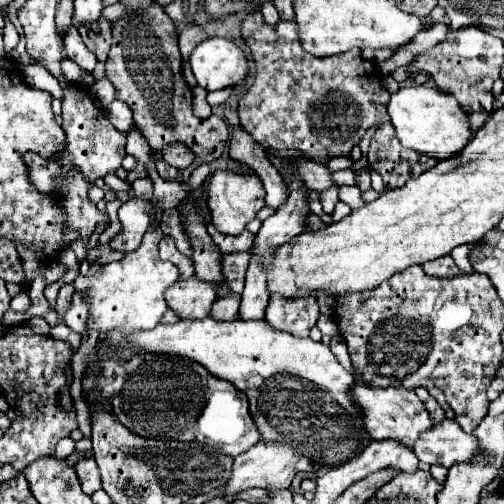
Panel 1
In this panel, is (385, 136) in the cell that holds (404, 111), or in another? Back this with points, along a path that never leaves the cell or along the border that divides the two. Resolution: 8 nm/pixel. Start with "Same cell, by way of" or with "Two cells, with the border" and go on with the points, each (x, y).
Two cells, with the border (389, 121), (394, 125), (396, 137), (405, 148), (414, 150), (417, 154), (432, 156), (439, 160)

